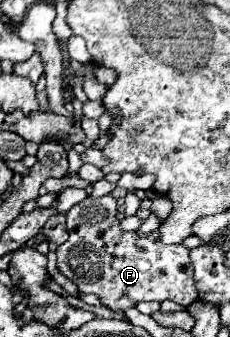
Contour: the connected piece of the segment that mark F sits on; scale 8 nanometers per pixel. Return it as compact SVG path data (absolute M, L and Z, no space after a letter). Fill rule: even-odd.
M113 195L103 197L87 197L85 201L77 203L67 211L67 233L69 239L57 247L57 269L71 279L81 293L93 293L99 301L109 307L111 311L125 311L135 307L139 301L177 301L179 305L187 307L197 299L195 279L193 279L193 265L189 257L189 249L185 245L169 247L159 241L159 231L149 235L139 235L137 231L123 231L117 219L117 199Z

